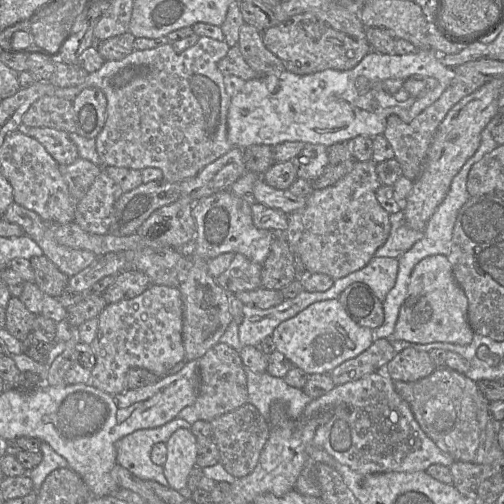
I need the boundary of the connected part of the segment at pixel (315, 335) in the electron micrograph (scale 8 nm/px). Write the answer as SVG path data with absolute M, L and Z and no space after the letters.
M339 299L314 302L294 317L281 322L273 331L276 349L307 374L330 373L346 360L355 358L365 351L376 339L374 331L356 323L345 311Z

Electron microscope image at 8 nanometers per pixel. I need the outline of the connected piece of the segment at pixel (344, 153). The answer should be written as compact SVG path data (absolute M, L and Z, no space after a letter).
M339 142L327 147L328 164L324 173L311 181L314 190L334 185L350 172L357 162L351 151L351 142Z

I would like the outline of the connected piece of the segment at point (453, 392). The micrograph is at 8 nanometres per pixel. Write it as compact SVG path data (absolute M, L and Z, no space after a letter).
M447 366L437 367L429 376L415 382L394 381L397 393L409 404L415 419L425 434L455 461L473 462L479 447L480 428L477 420L476 406L468 390L462 373Z

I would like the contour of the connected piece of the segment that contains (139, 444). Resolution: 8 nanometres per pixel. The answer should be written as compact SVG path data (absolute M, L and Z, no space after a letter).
M175 418L163 426L137 430L119 439L115 444L117 465L143 481L155 481L169 487L163 467L151 460L152 447L156 443L166 444L177 429L190 427L186 420Z

